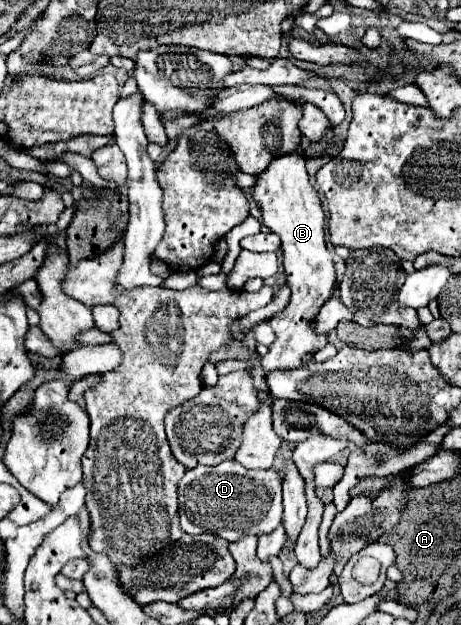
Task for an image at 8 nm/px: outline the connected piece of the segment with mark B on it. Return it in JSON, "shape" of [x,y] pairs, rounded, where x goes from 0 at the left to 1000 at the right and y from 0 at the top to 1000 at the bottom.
{"shape":[[[636,243],[597,253],[584,269],[557,282],[557,294],[549,298],[544,314],[566,330],[570,358],[610,381],[614,429],[623,458],[631,461],[623,493],[584,512],[601,544],[584,554],[584,563],[566,570],[566,586],[579,602],[588,592],[649,589],[666,566],[683,566],[709,554],[709,534],[692,534],[683,528],[683,506],[722,474],[731,432],[722,410],[705,394],[705,342],[692,323],[692,310],[670,294],[662,253],[653,246]]]}

